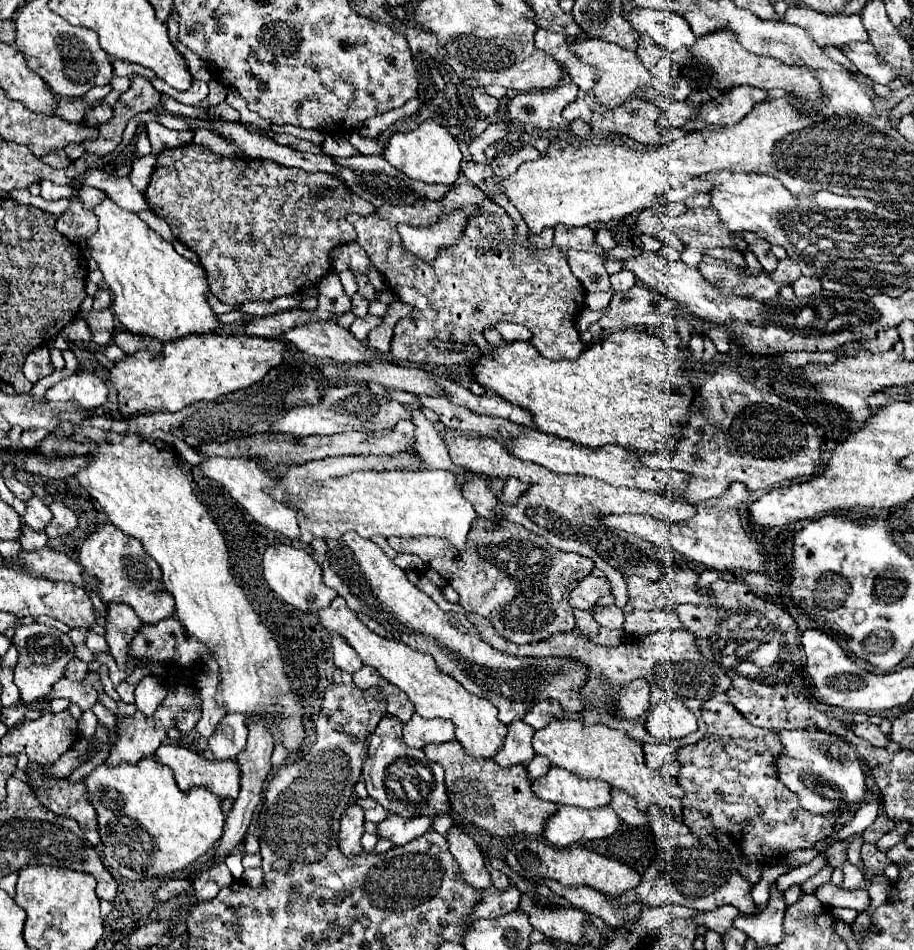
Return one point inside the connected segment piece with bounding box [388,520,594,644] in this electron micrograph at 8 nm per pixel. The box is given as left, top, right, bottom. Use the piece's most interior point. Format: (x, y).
(514, 578)

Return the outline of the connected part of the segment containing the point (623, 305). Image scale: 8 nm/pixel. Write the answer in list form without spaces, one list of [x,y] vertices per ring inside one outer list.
[[[636,284],[634,290],[612,296],[612,302],[600,324],[602,328],[612,328],[612,330],[626,330],[638,326],[656,328],[680,314],[682,308],[676,302],[664,298],[664,294],[656,290]]]

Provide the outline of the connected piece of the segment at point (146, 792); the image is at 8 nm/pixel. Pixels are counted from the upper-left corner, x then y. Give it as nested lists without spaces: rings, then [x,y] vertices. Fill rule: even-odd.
[[[146,758],[144,762],[136,762],[136,764],[126,764],[122,762],[120,766],[106,766],[106,764],[100,764],[98,768],[94,768],[86,778],[84,778],[84,784],[88,788],[88,798],[92,802],[92,806],[96,806],[96,812],[98,812],[98,822],[100,822],[100,838],[102,838],[102,854],[104,854],[104,860],[106,864],[116,870],[122,878],[126,880],[144,880],[144,878],[164,878],[168,874],[174,874],[178,870],[184,870],[186,866],[190,866],[192,862],[196,862],[200,856],[204,856],[220,838],[222,838],[222,826],[224,826],[224,818],[222,816],[222,800],[208,792],[204,787],[192,788],[188,792],[182,792],[178,790],[176,782],[174,782],[174,776],[172,776],[172,770],[168,770],[168,766],[160,766],[154,758]]]

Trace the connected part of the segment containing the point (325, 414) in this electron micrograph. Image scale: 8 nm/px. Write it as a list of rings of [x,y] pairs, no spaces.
[[[344,384],[344,386],[332,386],[324,390],[324,396],[320,404],[316,406],[300,406],[292,408],[278,426],[272,426],[272,430],[288,432],[292,436],[310,436],[310,434],[340,434],[340,432],[374,432],[374,430],[388,430],[394,428],[398,420],[410,420],[412,414],[398,402],[376,396],[368,390],[366,384]]]

